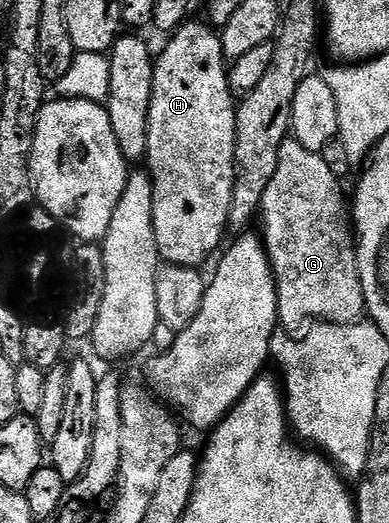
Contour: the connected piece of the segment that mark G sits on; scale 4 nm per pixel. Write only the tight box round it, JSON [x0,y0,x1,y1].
[259,137,365,326]

